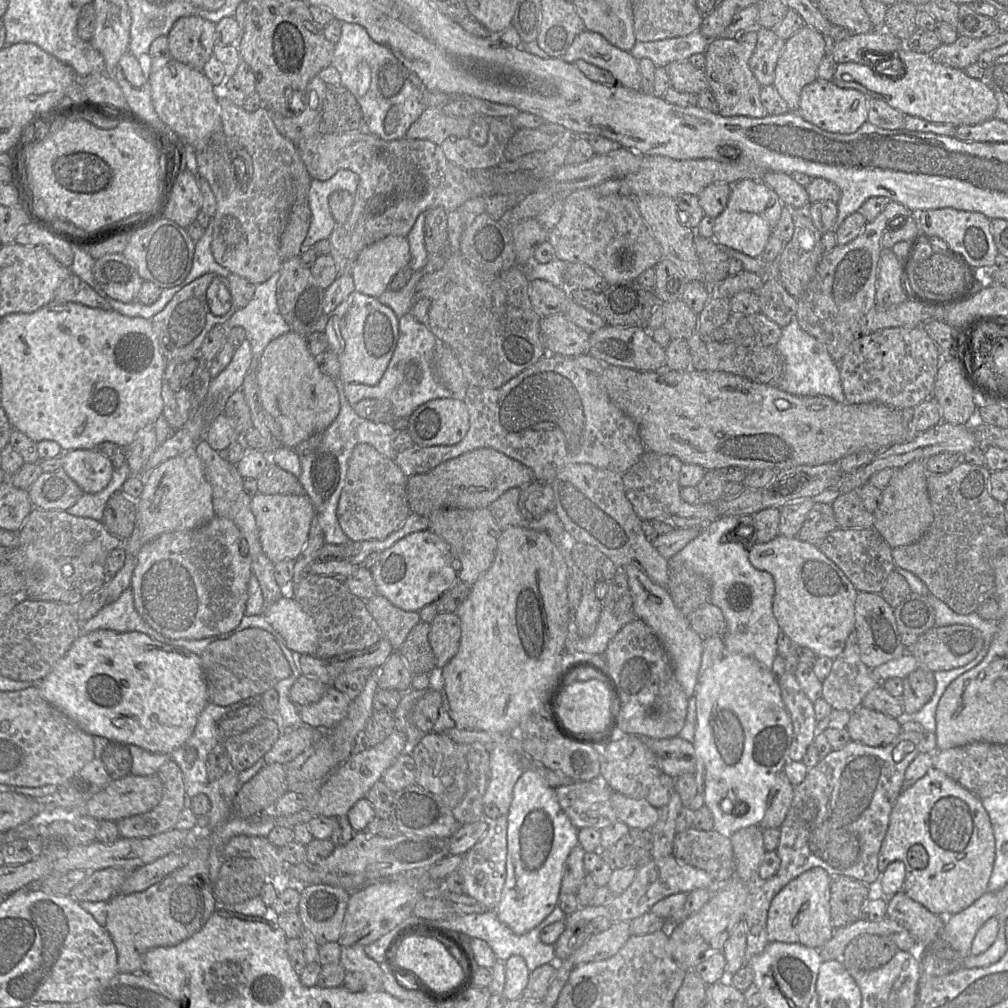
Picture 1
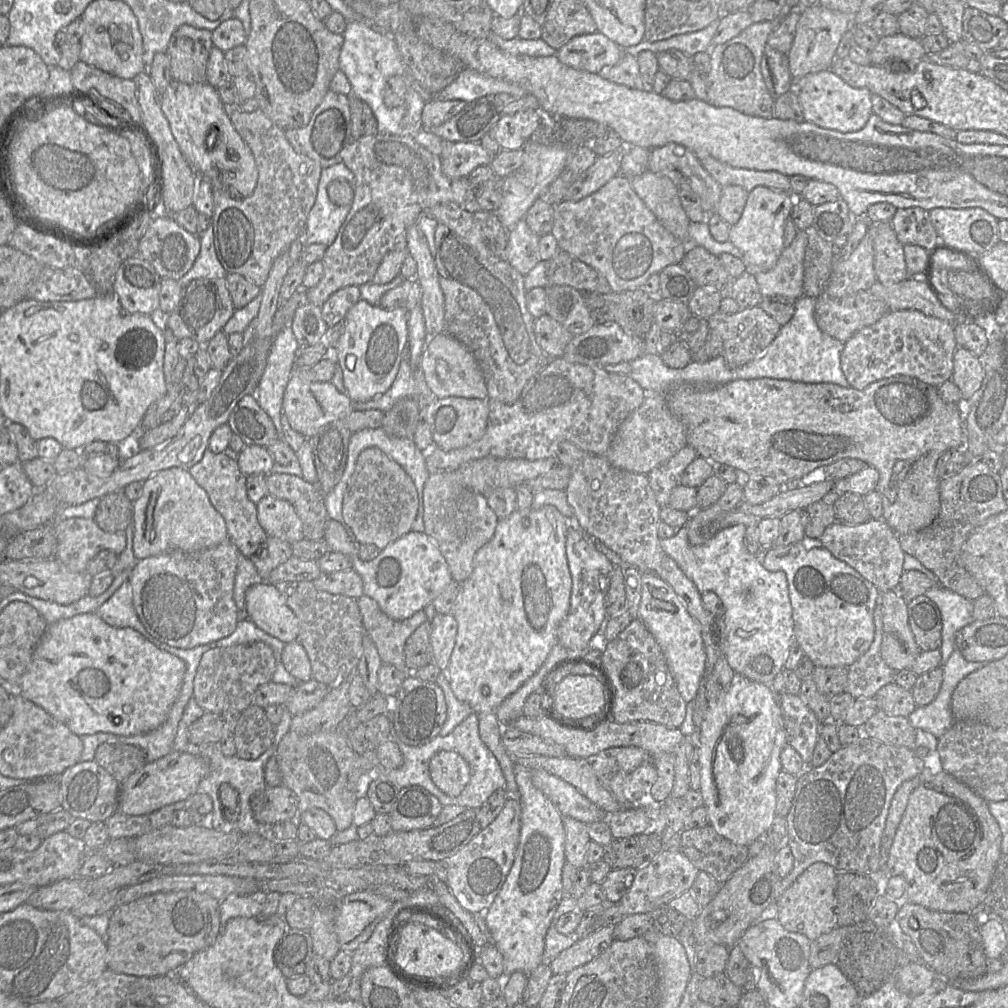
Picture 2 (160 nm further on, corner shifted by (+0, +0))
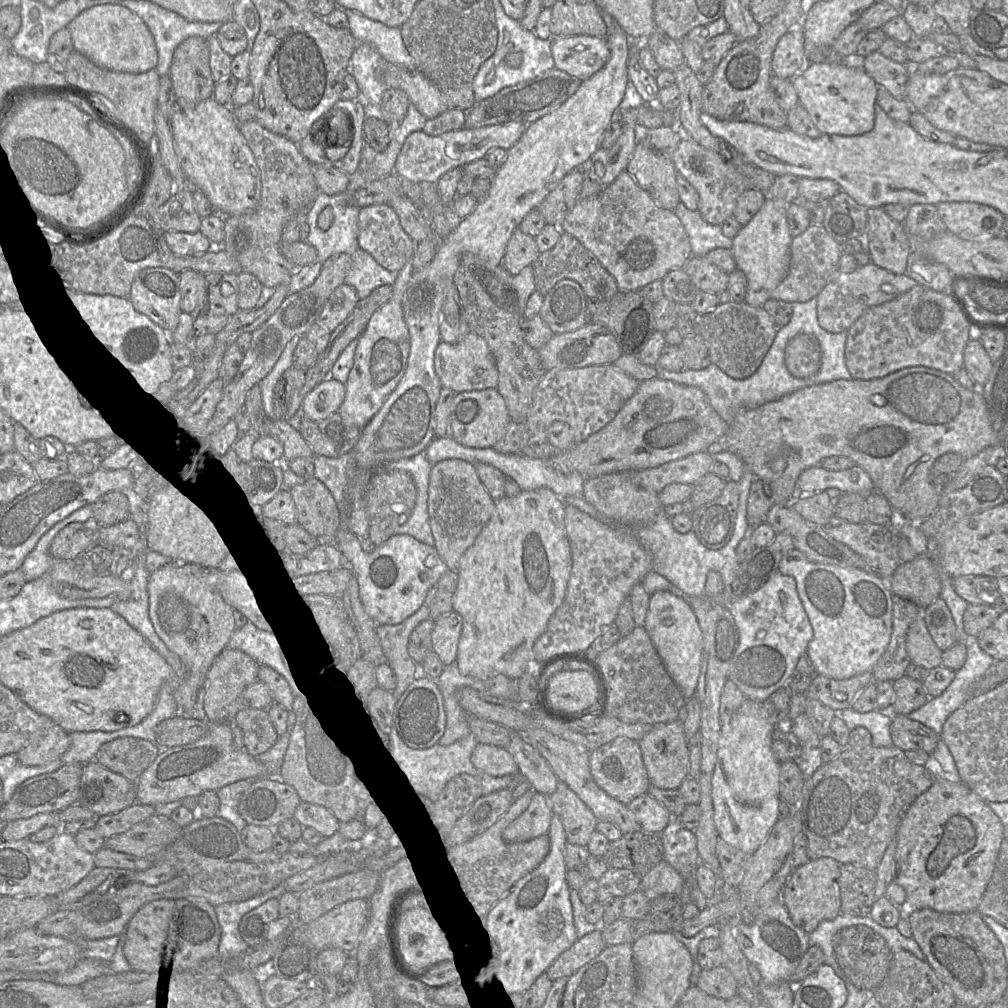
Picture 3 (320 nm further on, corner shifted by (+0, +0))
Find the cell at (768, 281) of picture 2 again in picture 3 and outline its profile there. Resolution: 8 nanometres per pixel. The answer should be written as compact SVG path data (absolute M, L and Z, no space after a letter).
M810 225L802 234L793 237L790 249L790 265L785 278L771 294L771 299L787 303L806 303L817 297L837 269L842 255L841 244L836 242L820 226Z

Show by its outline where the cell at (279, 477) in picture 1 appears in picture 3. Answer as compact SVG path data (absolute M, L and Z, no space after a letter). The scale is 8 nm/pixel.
M311 478L289 489L297 515L297 523L313 535L321 545L336 545L340 529L340 512L329 489Z

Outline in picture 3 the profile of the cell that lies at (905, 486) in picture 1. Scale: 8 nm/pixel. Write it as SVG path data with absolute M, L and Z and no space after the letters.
M915 366L906 367L885 377L872 380L834 380L824 384L817 384L794 391L778 400L768 402L754 409L741 409L736 413L724 438L728 441L728 451L732 451L740 457L746 468L753 473L755 479L761 479L770 486L774 505L787 506L791 502L795 483L804 470L819 465L825 458L844 456L850 458L856 466L861 467L868 473L874 484L875 491L886 498L898 517L911 522L922 522L935 512L941 498L941 489L937 488L930 480L930 471L937 458L949 452L960 454L964 459L970 458L986 447L995 444L996 432L992 427L980 388L978 390L969 390L957 382L953 374L928 367Z

